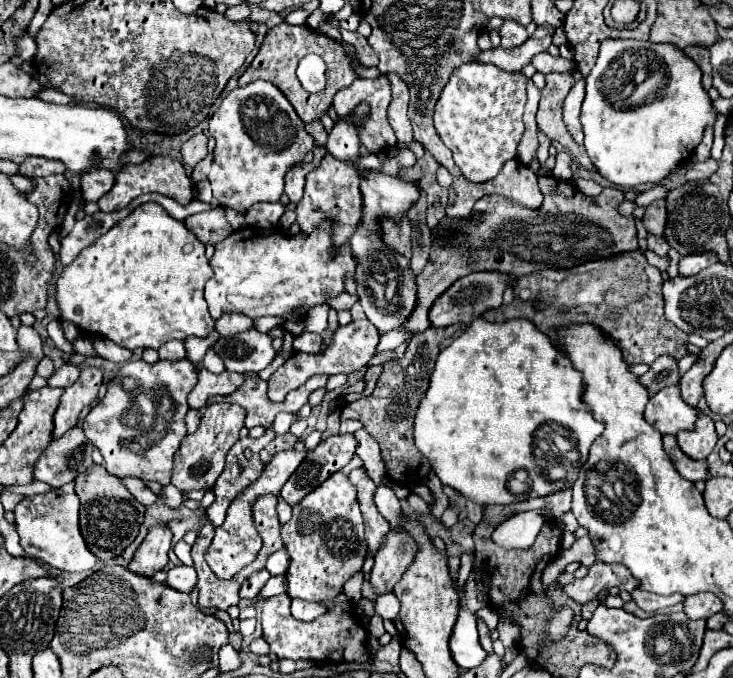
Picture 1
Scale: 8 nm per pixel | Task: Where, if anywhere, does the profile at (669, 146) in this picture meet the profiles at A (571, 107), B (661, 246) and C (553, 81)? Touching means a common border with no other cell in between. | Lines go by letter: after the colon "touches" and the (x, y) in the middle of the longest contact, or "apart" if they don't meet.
A: touches (580, 111)
B: apart
C: touches (589, 157)

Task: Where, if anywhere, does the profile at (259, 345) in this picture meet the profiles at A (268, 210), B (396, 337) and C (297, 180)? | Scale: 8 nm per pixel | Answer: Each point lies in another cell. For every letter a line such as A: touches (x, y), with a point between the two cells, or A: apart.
A: apart
B: apart
C: apart

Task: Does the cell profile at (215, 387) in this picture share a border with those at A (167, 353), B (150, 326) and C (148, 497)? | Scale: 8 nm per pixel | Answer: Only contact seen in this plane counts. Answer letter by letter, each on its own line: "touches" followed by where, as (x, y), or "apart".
A: apart
B: apart
C: apart

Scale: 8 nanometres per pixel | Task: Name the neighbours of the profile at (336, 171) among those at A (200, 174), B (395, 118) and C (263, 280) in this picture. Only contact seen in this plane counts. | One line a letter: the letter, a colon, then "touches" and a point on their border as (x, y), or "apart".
A: apart
B: apart
C: touches (332, 231)

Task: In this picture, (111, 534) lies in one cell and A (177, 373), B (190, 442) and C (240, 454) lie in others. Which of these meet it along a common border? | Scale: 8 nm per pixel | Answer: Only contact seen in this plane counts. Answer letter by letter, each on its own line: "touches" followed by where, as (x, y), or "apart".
A: touches (111, 473)
B: apart
C: apart

